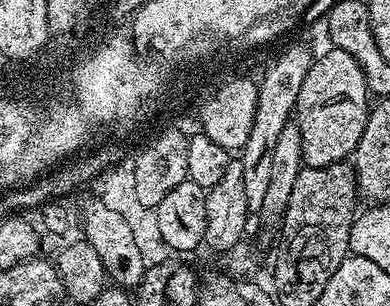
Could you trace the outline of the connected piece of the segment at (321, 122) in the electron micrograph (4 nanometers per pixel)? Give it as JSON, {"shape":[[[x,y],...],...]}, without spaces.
{"shape":[[[326,49],[307,71],[295,110],[295,124],[299,127],[303,149],[301,160],[311,169],[326,169],[331,163],[352,158],[371,108],[371,94],[359,63],[355,63],[347,51]]]}

